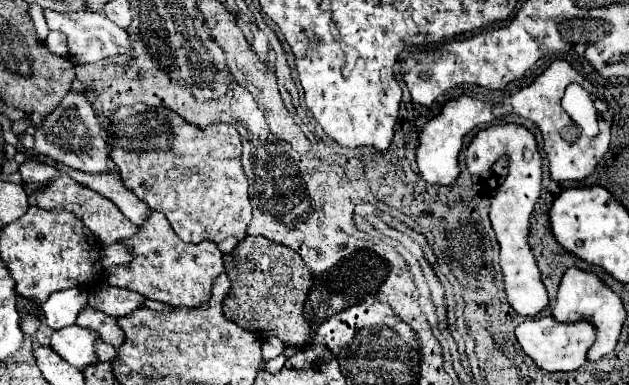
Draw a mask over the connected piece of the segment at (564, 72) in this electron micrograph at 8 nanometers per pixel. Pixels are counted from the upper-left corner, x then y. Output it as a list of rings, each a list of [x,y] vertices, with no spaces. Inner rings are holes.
[[[556,60],[530,86],[510,96],[510,104],[514,108],[512,112],[536,122],[536,126],[544,136],[544,150],[548,154],[548,164],[550,164],[548,168],[550,168],[552,180],[584,180],[586,176],[592,174],[592,170],[596,168],[596,164],[602,160],[602,156],[608,152],[608,146],[610,146],[610,126],[612,126],[610,118],[606,124],[606,132],[600,132],[600,140],[596,140],[596,144],[592,144],[592,140],[584,140],[578,136],[576,124],[568,118],[568,114],[560,106],[564,88],[570,82],[588,86],[588,82],[584,82],[584,78],[576,72],[576,68],[570,62]]]

